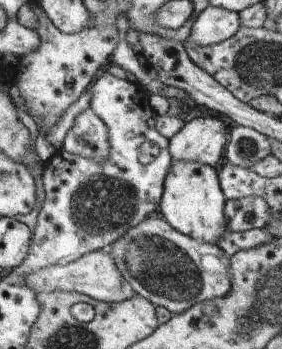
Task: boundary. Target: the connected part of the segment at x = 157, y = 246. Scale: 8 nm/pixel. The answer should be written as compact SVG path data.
M161 215L143 219L143 223L131 227L107 248L135 293L155 307L165 307L172 315L183 313L197 303L223 298L233 289L230 257L216 244L203 243L176 231Z

